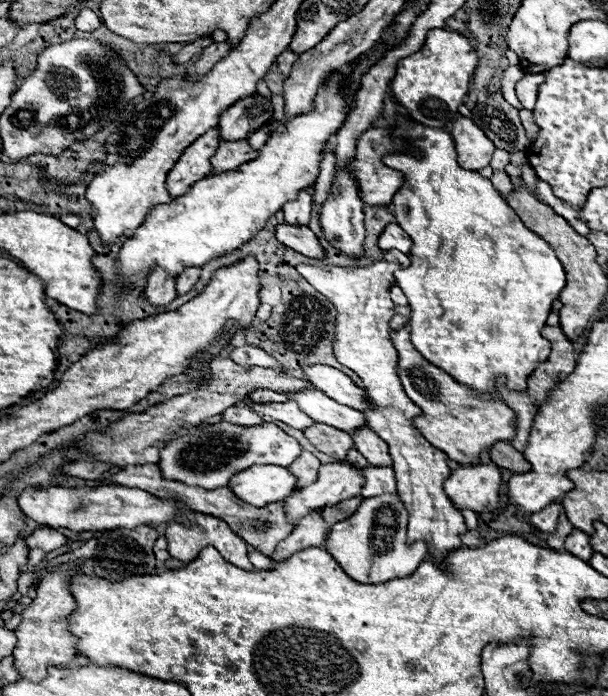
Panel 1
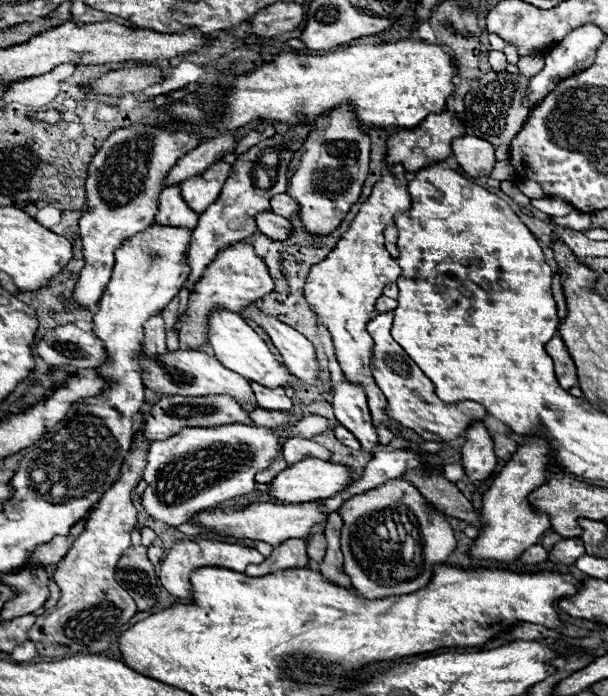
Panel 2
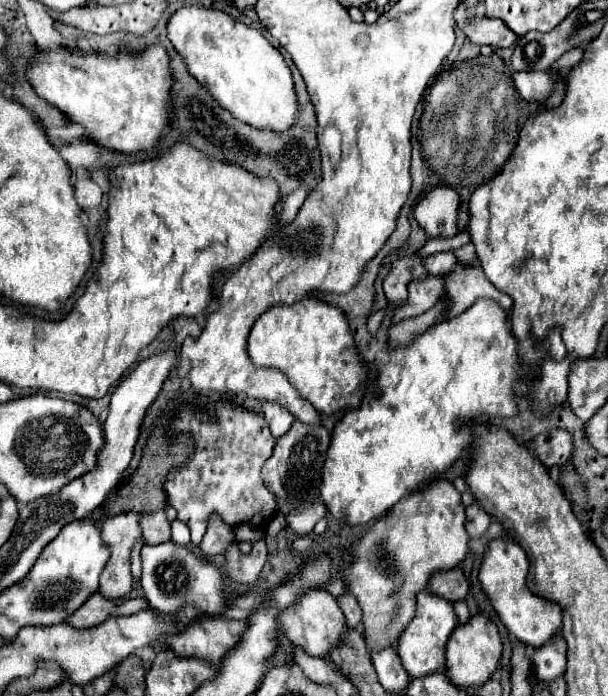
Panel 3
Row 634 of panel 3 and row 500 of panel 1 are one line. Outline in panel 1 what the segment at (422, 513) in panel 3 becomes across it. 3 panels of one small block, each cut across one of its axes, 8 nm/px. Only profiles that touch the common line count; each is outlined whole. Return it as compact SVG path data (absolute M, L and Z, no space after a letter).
M396 494L364 498L360 508L348 520L342 520L330 528L326 550L356 582L382 584L394 578L404 578L410 576L428 556L426 542L418 540L412 546L406 544L406 524L408 512Z

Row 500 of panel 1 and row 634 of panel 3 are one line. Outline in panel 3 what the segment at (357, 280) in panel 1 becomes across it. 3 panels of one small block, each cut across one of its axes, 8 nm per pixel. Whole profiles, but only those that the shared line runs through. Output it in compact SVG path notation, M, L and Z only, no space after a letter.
M422 590L418 594L416 616L406 626L406 630L402 632L402 638L398 642L398 656L402 660L402 666L410 674L410 678L422 678L422 676L428 676L428 674L444 668L446 642L456 626L458 626L458 618L454 614L454 604L430 594L428 590Z

